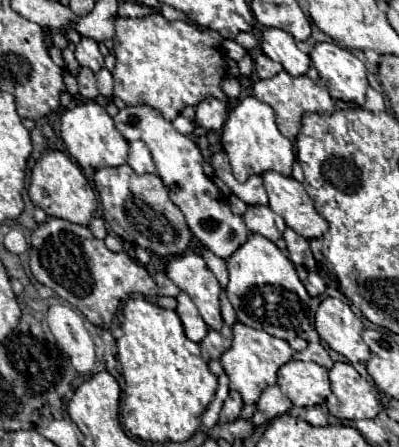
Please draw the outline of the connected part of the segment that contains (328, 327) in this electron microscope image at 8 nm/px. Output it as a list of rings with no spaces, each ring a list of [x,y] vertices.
[[[327,297],[315,313],[315,329],[319,337],[351,363],[367,363],[369,347],[361,339],[363,323],[341,299]]]

